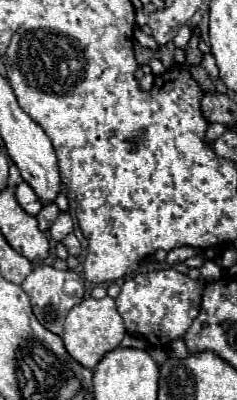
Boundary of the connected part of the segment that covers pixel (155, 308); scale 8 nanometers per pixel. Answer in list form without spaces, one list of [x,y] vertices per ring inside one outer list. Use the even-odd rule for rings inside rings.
[[[161,269],[127,279],[115,303],[129,333],[143,335],[153,345],[167,345],[173,339],[183,337],[183,333],[197,317],[201,307],[201,293],[201,281],[193,281],[175,269]]]

